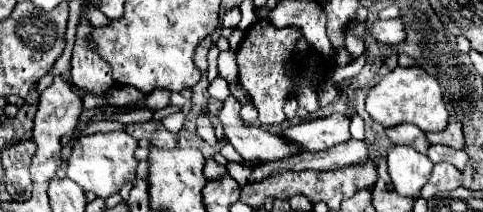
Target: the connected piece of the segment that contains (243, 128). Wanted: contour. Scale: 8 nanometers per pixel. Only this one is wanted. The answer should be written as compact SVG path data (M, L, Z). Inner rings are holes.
M228 97L222 101L222 107L218 109L218 119L224 125L226 139L244 159L278 161L298 153L298 147L288 143L282 135L272 135L266 129L250 127L248 123L244 123L236 97Z

